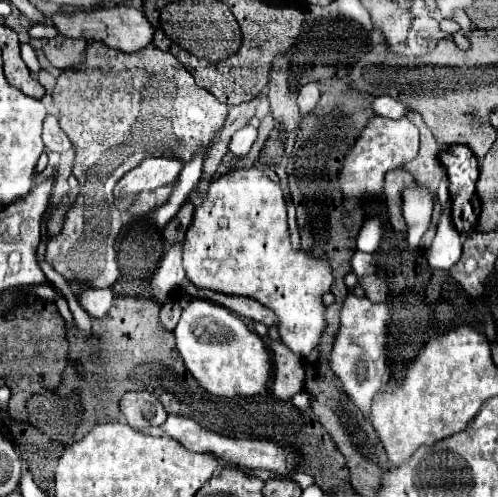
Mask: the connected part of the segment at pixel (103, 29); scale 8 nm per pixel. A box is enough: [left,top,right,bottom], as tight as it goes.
[52,6,154,54]

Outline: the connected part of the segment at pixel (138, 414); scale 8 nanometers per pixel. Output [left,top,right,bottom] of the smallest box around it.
[120,392,168,430]

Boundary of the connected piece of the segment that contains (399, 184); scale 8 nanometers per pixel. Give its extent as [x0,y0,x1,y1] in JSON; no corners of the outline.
[384,170,416,232]

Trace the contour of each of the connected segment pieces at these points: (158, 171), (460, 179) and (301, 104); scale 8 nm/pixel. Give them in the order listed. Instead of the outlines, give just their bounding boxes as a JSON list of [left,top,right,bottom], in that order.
[[114,158,182,198],[438,146,480,232],[298,84,320,114]]

